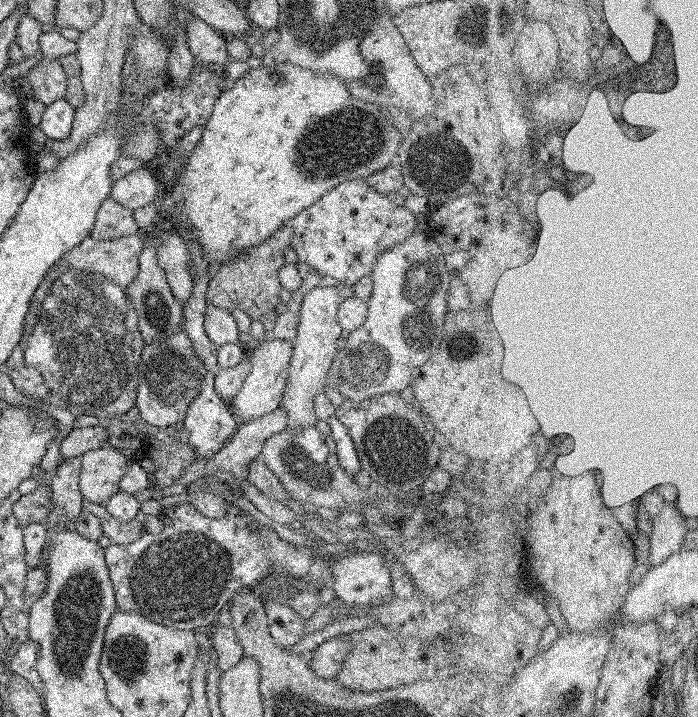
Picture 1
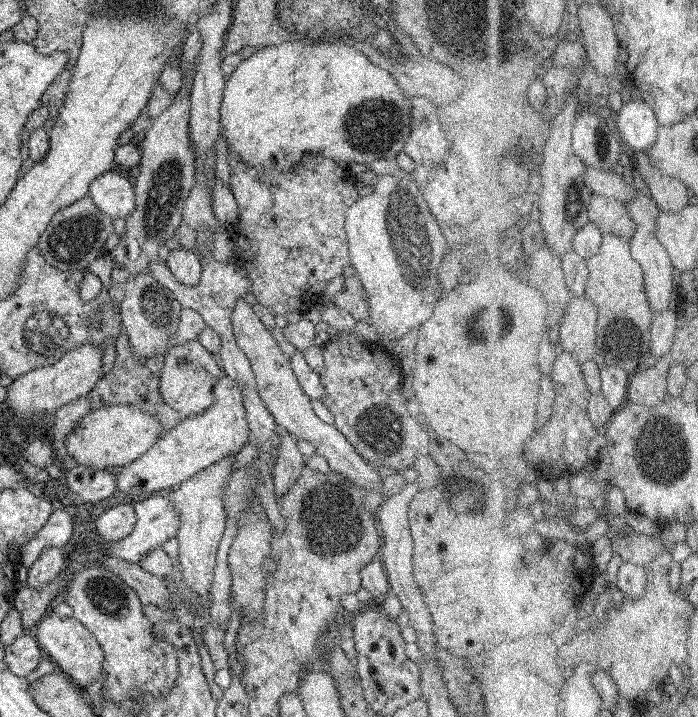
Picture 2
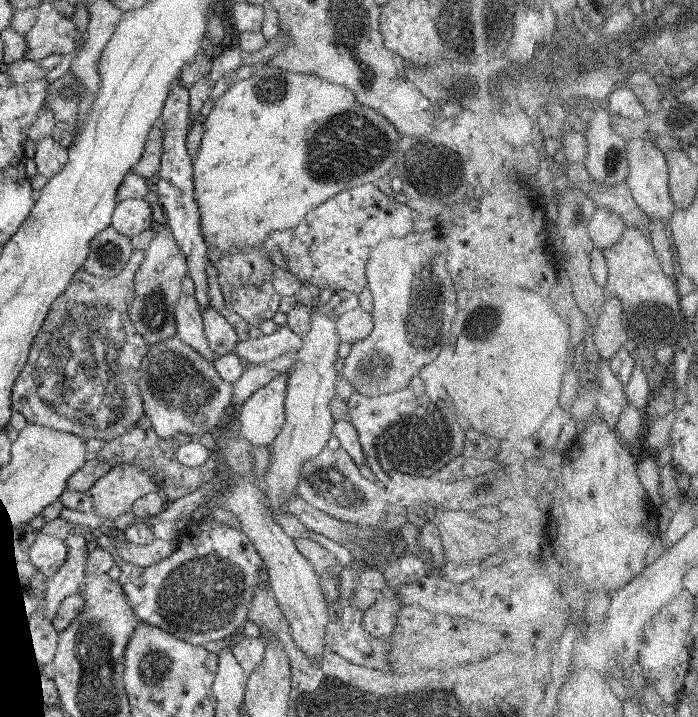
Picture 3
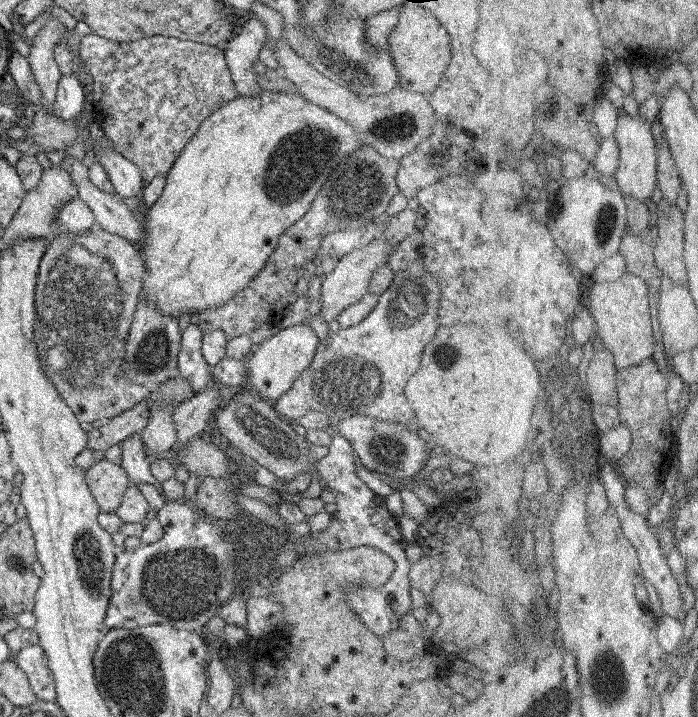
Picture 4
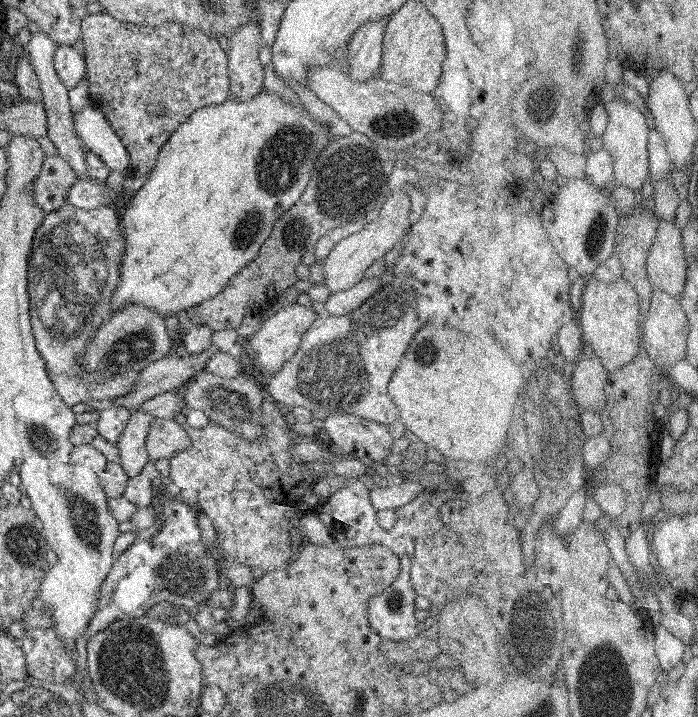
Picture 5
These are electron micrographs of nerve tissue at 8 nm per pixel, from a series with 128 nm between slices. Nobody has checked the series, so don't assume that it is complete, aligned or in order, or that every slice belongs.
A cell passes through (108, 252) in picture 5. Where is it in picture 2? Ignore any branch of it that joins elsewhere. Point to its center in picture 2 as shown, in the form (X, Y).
(44, 319)

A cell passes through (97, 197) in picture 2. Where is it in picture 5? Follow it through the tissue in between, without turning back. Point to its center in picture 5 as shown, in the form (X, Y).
(91, 126)

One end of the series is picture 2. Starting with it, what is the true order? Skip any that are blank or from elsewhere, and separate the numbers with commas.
2, 3, 1, 4, 5

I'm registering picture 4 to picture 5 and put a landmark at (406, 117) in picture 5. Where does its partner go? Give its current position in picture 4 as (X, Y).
(409, 125)

